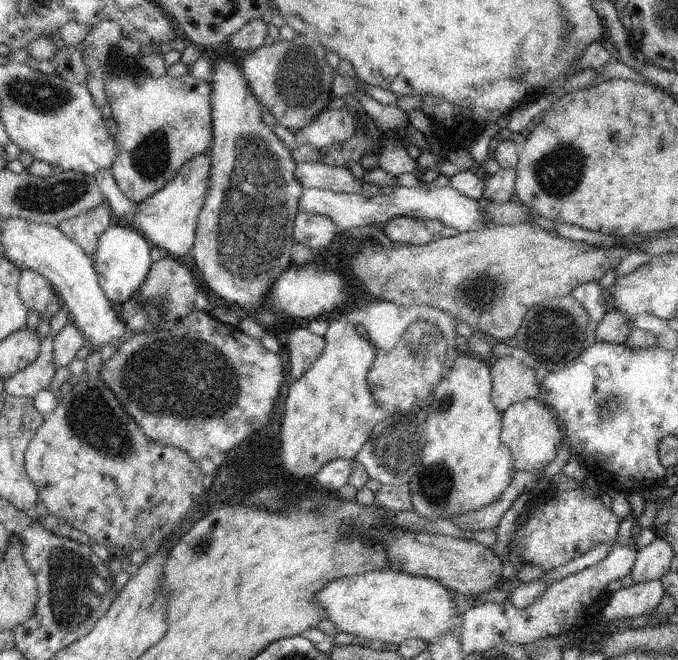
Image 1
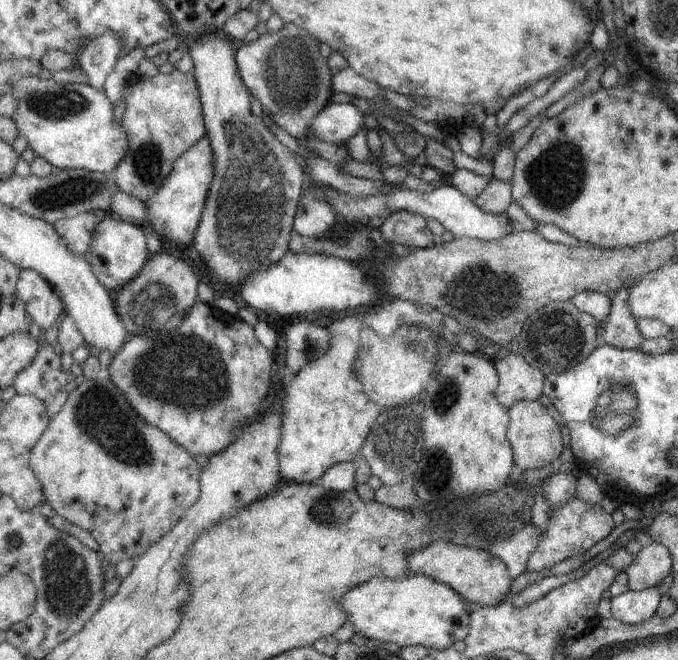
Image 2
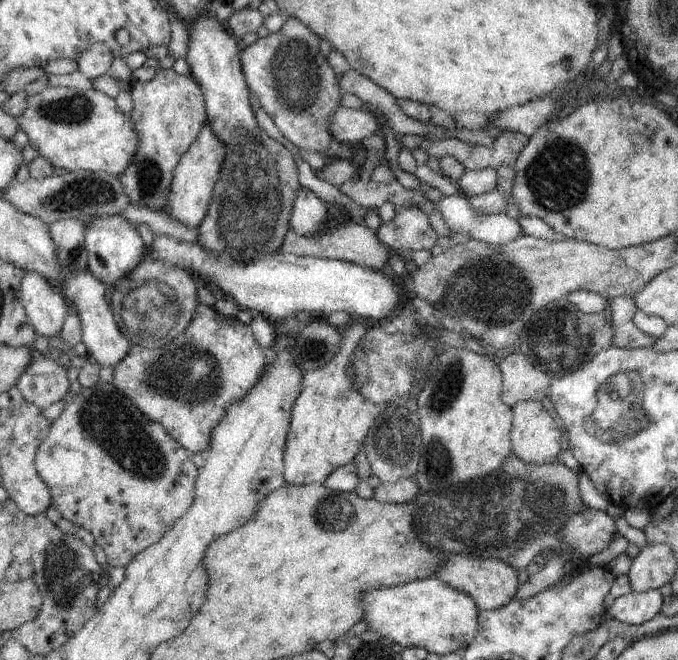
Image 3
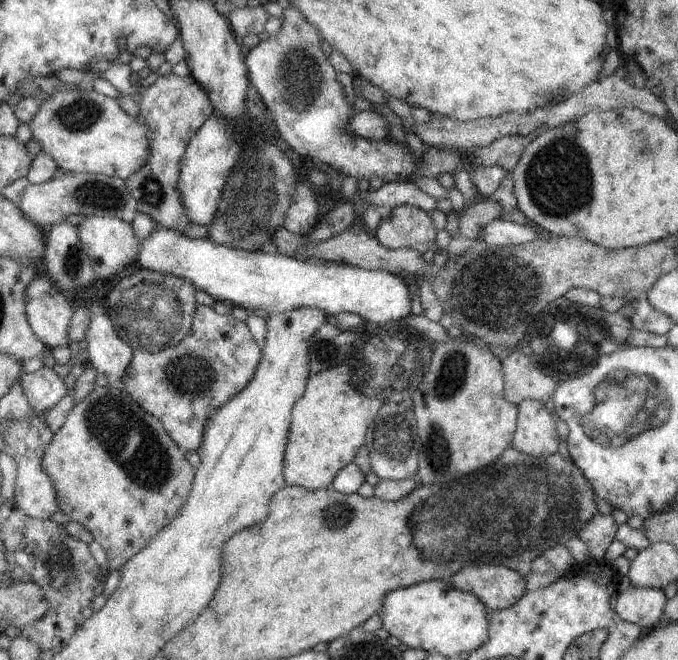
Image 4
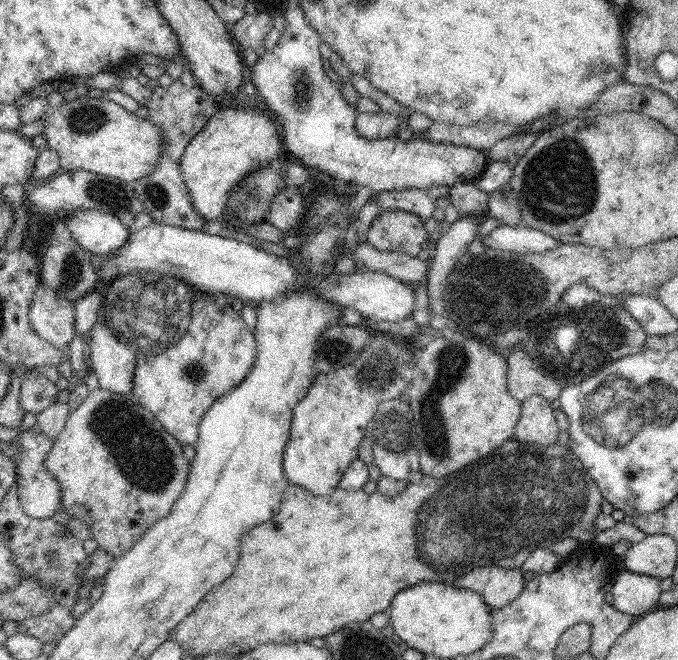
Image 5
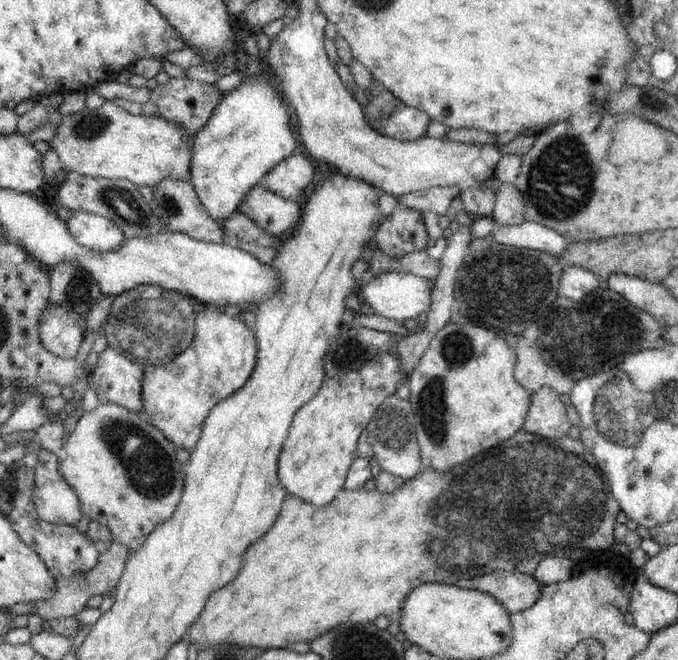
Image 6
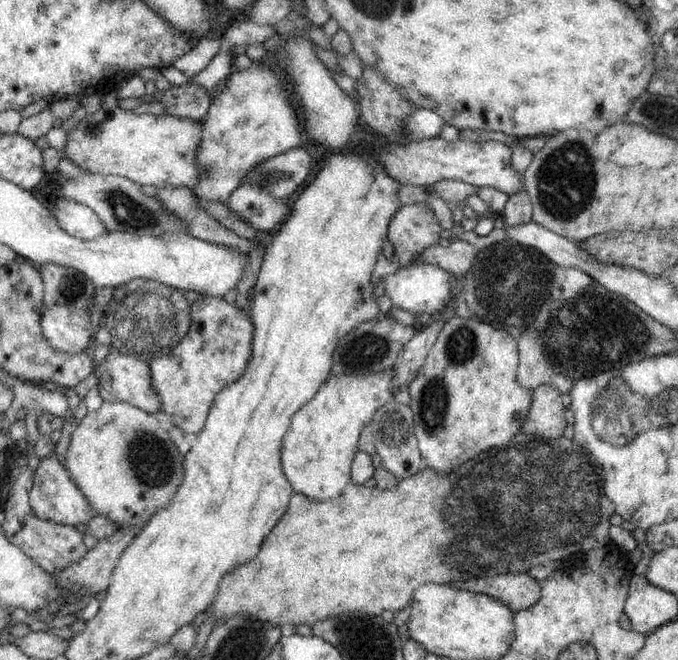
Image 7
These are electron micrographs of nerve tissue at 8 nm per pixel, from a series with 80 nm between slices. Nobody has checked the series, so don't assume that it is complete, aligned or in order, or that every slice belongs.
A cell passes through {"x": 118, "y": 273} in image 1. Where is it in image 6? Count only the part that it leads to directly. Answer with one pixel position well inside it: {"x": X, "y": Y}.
{"x": 94, "y": 231}

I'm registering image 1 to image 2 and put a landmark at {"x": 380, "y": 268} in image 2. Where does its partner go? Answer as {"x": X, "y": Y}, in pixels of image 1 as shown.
{"x": 381, "y": 273}

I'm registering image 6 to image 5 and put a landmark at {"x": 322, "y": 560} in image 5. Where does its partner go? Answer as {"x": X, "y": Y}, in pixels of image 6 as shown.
{"x": 316, "y": 568}

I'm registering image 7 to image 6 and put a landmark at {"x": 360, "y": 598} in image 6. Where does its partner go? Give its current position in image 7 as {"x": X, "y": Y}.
{"x": 365, "y": 592}

